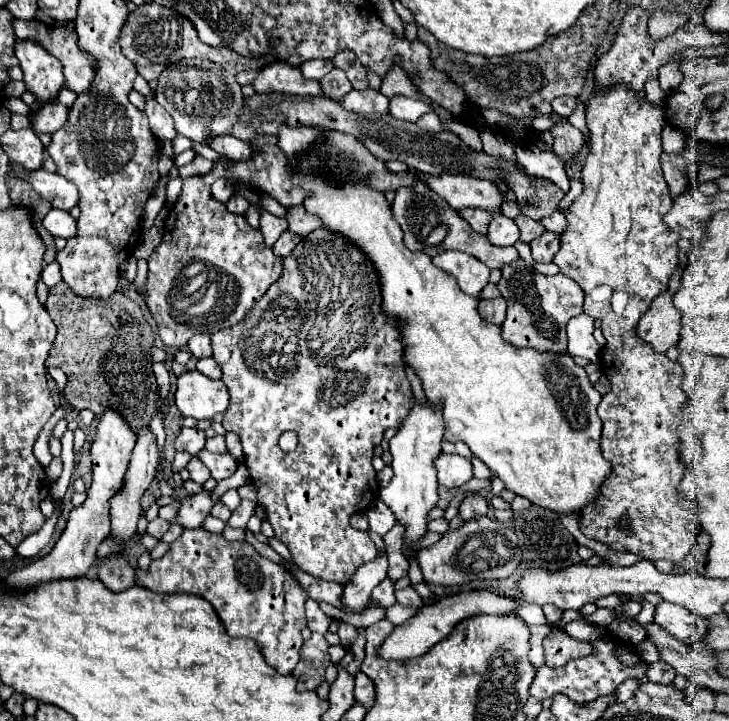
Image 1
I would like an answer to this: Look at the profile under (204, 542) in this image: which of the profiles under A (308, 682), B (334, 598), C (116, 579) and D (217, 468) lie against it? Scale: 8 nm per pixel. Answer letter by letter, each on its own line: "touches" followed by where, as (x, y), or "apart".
A: touches (299, 658)
B: touches (295, 580)
C: touches (134, 576)
D: apart

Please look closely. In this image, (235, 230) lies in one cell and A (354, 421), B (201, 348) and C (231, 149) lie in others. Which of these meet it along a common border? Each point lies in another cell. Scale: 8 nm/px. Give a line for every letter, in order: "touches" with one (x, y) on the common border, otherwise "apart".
A: touches (254, 304)
B: touches (193, 335)
C: apart

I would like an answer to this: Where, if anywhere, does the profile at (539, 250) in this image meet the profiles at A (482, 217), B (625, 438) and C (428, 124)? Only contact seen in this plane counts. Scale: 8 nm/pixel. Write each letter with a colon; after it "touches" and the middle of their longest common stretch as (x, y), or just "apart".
A: apart
B: touches (559, 248)
C: apart

